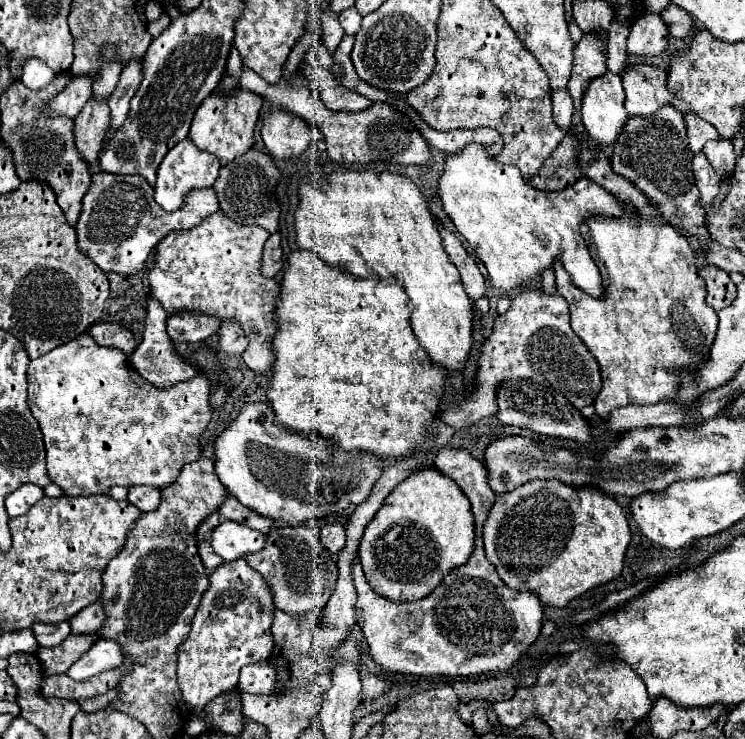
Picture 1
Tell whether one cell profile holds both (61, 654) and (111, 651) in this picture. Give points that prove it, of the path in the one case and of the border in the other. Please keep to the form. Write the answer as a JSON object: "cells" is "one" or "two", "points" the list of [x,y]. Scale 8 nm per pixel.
{"cells":"two","points":[[67,673],[67,670],[86,651],[91,650],[92,645],[95,645],[96,641],[99,641],[101,638]]}

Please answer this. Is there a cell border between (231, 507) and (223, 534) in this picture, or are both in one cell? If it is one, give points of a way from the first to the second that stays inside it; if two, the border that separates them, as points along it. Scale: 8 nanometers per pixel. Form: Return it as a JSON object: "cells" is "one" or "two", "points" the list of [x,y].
{"cells":"two","points":[[221,521],[235,521],[236,523],[248,525],[248,527],[256,529],[256,531],[260,531],[260,533],[265,534]]}

